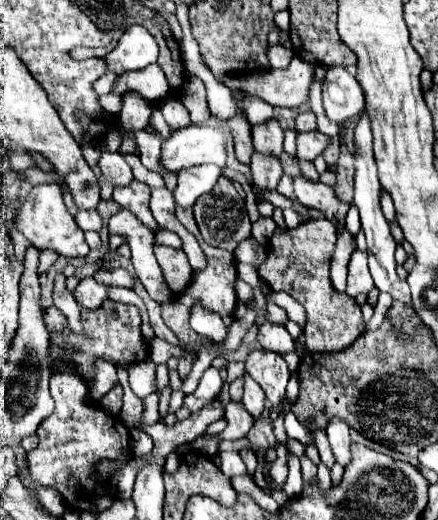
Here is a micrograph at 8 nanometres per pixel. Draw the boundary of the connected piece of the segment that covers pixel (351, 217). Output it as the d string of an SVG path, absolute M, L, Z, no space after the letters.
M350 205L350 211L346 215L346 229L356 235L360 231L360 223L358 223L358 209L354 205Z

